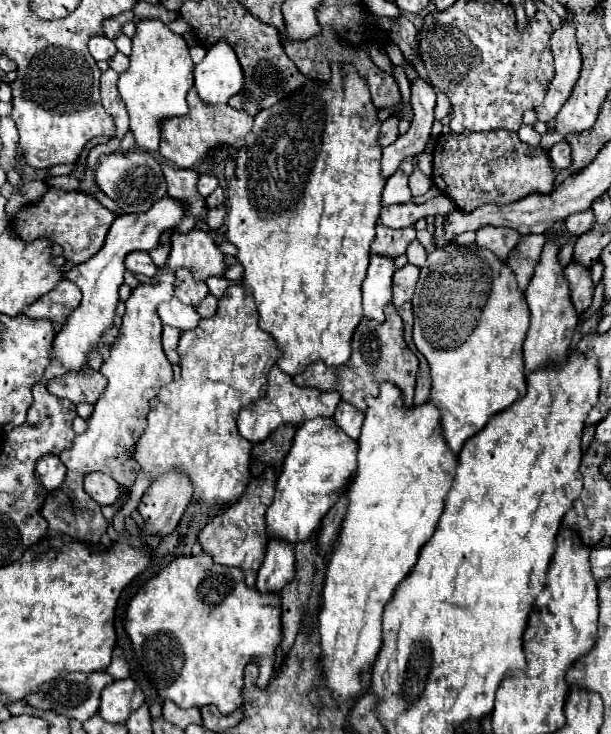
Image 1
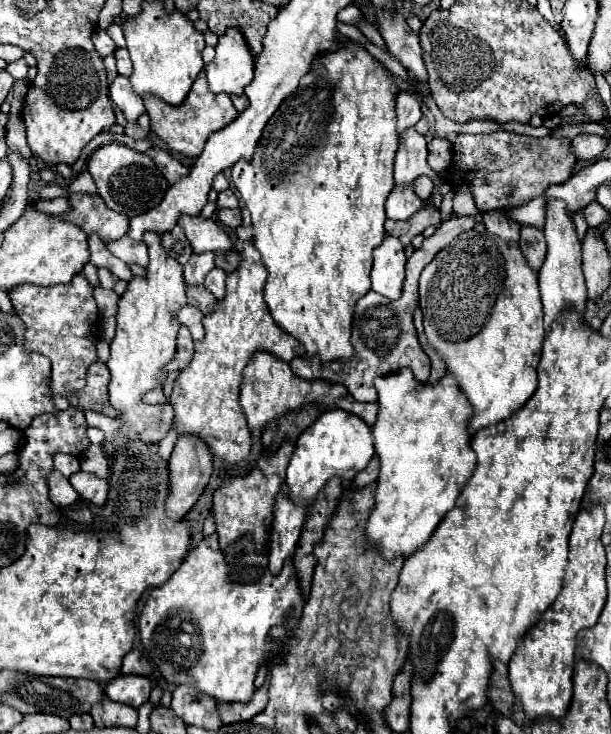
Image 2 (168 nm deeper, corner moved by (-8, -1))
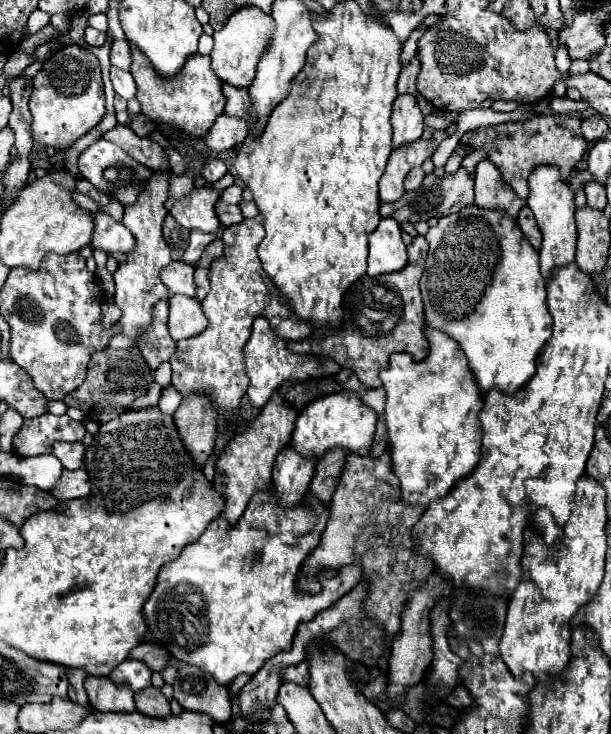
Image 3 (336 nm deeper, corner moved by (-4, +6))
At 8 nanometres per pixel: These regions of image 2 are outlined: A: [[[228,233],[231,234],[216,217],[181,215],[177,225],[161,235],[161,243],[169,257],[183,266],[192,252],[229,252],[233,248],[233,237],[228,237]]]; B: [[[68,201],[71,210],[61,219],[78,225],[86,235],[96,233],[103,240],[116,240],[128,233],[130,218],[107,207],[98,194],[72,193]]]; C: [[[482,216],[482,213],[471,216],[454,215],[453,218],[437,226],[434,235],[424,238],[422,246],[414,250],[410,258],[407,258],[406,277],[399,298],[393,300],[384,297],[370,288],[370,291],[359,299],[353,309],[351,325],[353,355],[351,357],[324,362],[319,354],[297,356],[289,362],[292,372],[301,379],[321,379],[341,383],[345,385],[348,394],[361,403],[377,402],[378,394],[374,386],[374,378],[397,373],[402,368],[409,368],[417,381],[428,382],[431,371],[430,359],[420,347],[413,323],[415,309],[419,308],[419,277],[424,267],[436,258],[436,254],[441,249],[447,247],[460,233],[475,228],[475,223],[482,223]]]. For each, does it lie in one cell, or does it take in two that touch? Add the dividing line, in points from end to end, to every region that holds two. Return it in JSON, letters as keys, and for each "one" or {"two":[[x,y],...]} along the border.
{"A":{"two":[[177,225],[185,234],[193,251]]},"B":"one","C":"one"}

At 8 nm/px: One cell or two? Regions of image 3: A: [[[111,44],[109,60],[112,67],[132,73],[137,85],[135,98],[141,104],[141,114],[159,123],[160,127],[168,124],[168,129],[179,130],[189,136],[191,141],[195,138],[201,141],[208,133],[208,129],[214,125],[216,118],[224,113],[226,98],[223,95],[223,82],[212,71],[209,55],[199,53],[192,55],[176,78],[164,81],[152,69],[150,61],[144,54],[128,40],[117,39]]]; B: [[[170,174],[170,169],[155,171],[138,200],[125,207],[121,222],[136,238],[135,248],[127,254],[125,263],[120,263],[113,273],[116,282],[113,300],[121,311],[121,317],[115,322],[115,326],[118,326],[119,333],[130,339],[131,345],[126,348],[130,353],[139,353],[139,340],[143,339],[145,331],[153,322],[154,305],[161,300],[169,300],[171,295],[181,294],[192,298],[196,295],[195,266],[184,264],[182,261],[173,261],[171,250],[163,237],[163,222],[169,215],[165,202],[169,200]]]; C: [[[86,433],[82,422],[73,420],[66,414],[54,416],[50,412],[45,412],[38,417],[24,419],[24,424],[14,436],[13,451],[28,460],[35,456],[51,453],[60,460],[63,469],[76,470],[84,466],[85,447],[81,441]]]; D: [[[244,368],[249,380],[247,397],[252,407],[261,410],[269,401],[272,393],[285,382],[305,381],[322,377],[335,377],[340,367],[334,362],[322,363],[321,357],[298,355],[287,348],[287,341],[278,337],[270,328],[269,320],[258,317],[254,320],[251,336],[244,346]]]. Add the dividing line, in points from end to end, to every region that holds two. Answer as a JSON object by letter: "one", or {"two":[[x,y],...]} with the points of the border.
{"A":{"two":[[130,43],[132,55],[129,71]]},"B":{"two":[[172,260],[160,275],[171,294]]},"C":{"two":[[80,441],[68,442],[57,440],[52,445],[52,452]]},"D":"one"}

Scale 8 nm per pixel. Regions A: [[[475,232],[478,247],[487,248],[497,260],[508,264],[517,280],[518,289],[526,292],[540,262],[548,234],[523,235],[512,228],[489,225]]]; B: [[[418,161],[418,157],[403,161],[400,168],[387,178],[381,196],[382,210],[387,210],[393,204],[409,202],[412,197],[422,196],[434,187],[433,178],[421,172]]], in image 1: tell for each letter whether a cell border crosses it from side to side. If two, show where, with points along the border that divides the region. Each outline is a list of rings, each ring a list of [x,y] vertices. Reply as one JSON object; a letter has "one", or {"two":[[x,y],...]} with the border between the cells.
{"A":{"two":[[523,235],[511,249],[505,262]]},"B":{"two":[[415,159],[408,176],[408,187],[413,196]]}}

